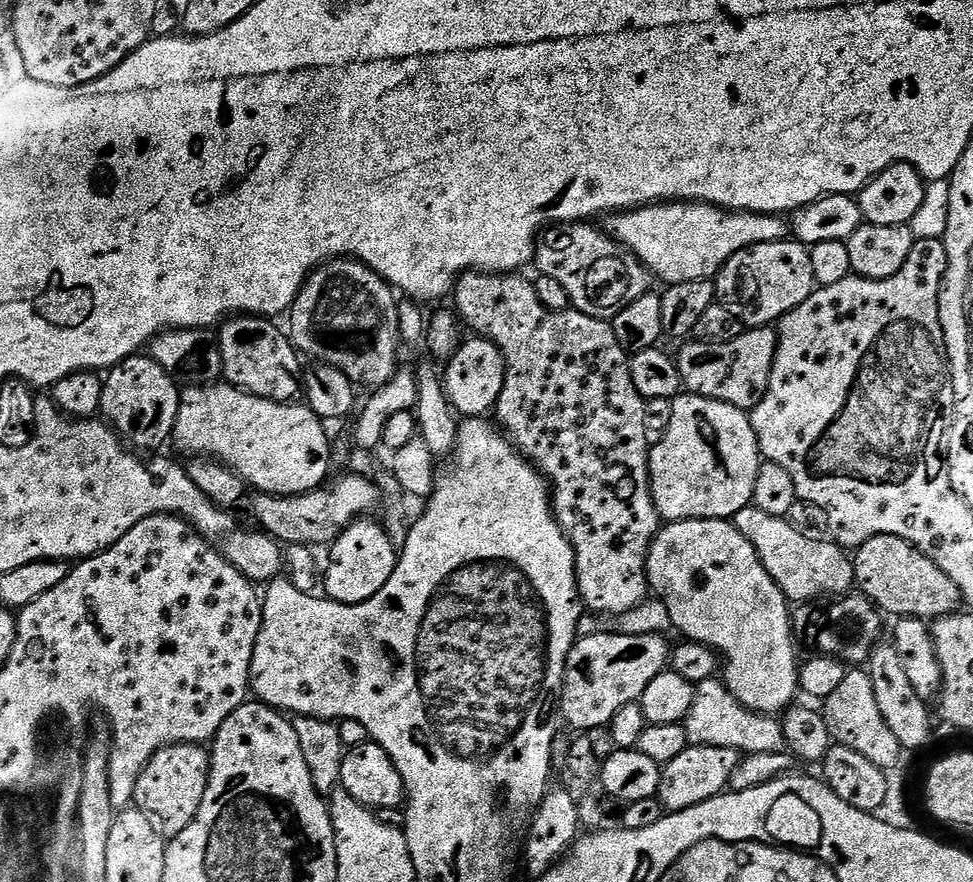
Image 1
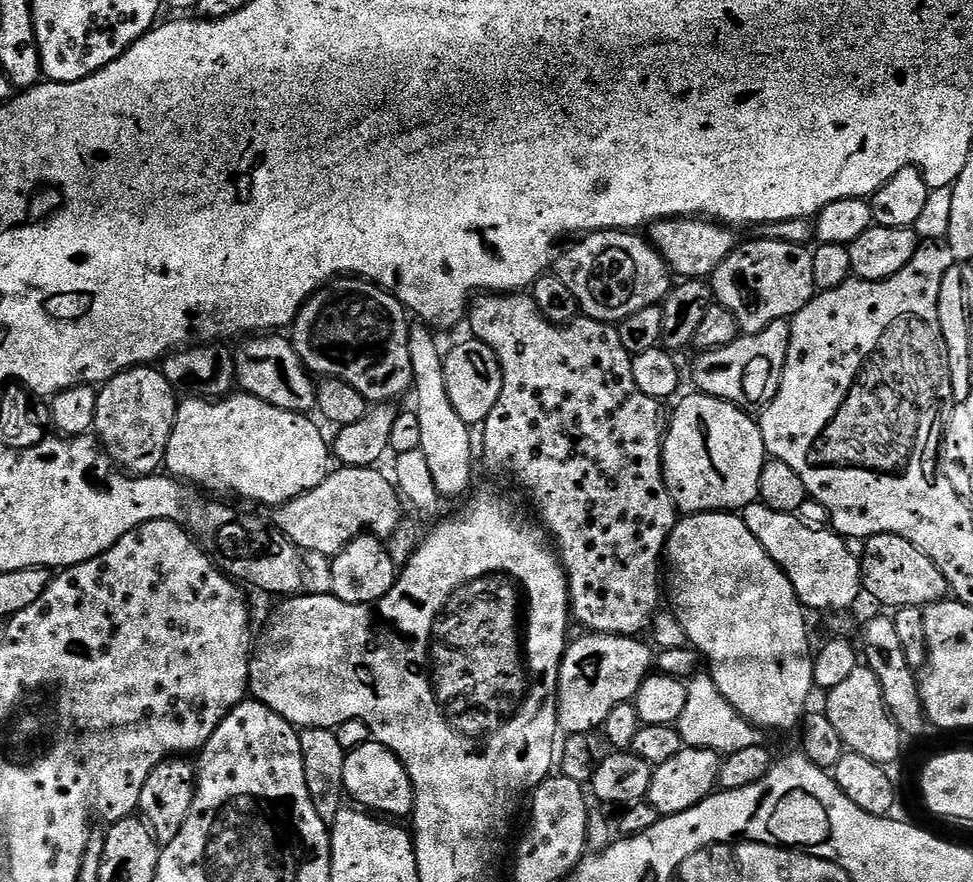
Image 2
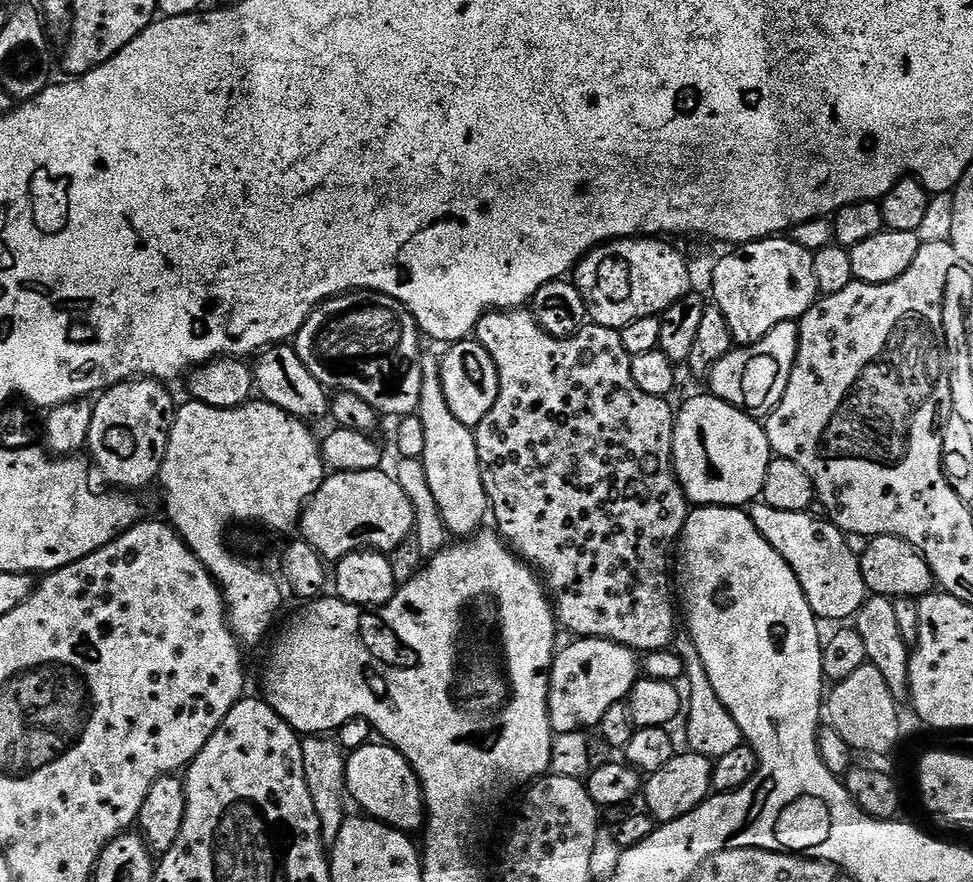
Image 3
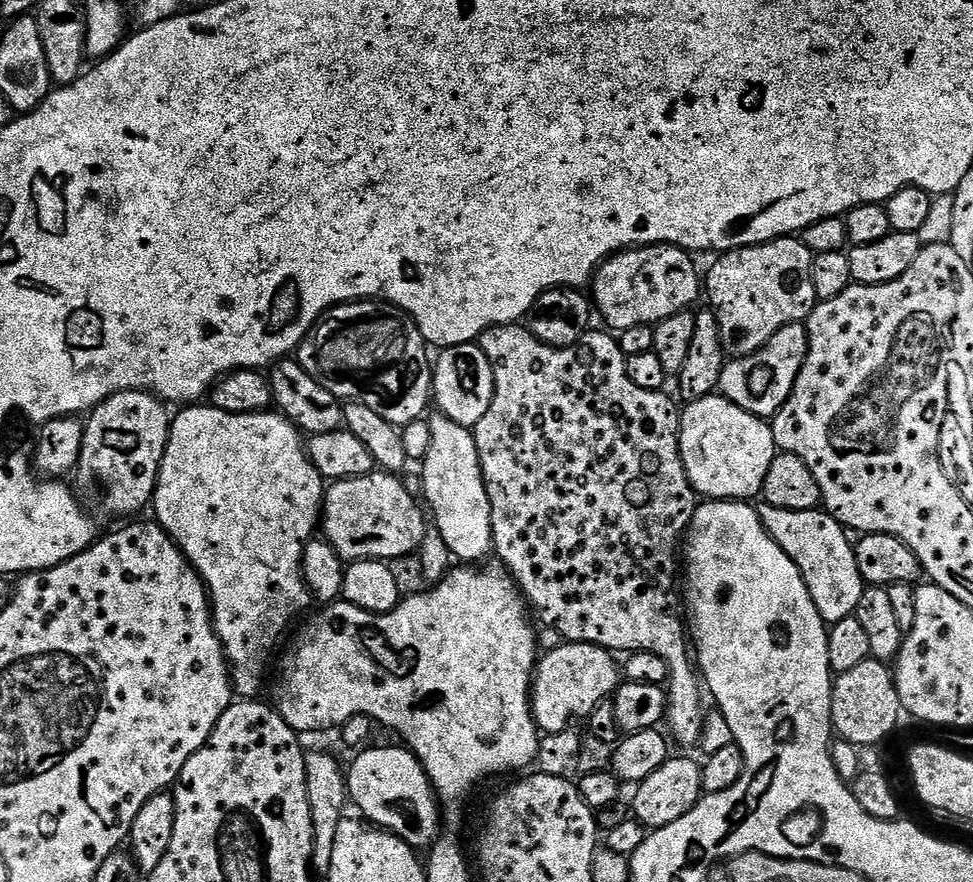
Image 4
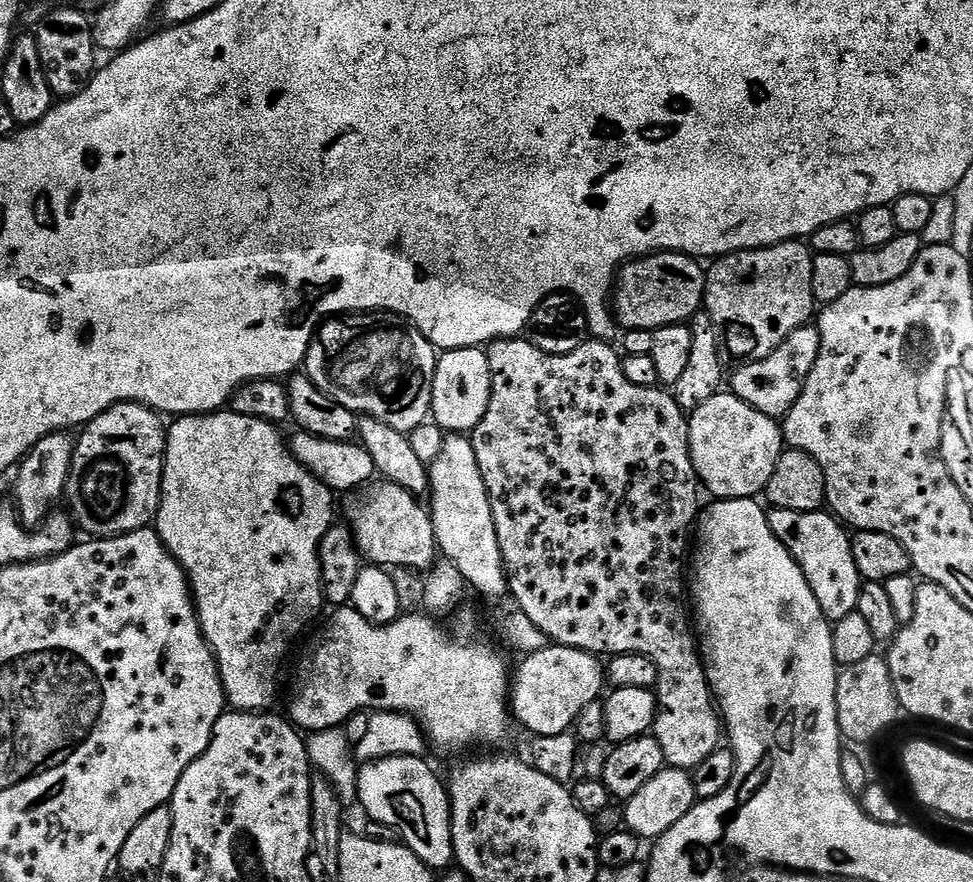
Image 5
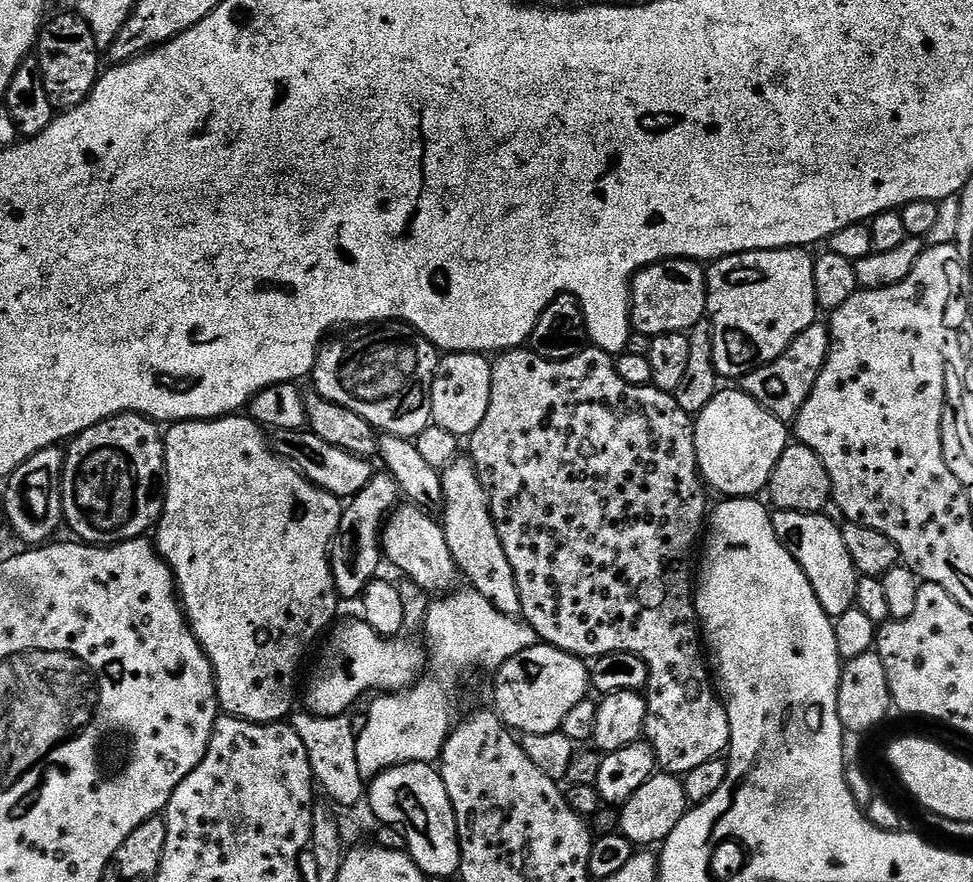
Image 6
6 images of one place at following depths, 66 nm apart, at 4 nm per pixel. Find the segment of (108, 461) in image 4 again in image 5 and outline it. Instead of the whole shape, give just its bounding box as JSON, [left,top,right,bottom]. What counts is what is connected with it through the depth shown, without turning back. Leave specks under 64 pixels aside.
[66,402,168,538]

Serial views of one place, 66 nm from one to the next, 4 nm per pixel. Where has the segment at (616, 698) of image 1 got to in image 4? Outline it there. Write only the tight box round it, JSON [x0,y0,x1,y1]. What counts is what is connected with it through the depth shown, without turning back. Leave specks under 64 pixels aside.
[532,642,622,735]

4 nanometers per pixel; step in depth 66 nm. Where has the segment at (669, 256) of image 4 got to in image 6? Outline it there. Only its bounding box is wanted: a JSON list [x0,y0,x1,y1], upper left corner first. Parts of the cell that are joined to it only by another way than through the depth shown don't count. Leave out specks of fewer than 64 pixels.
[632,260,708,336]

